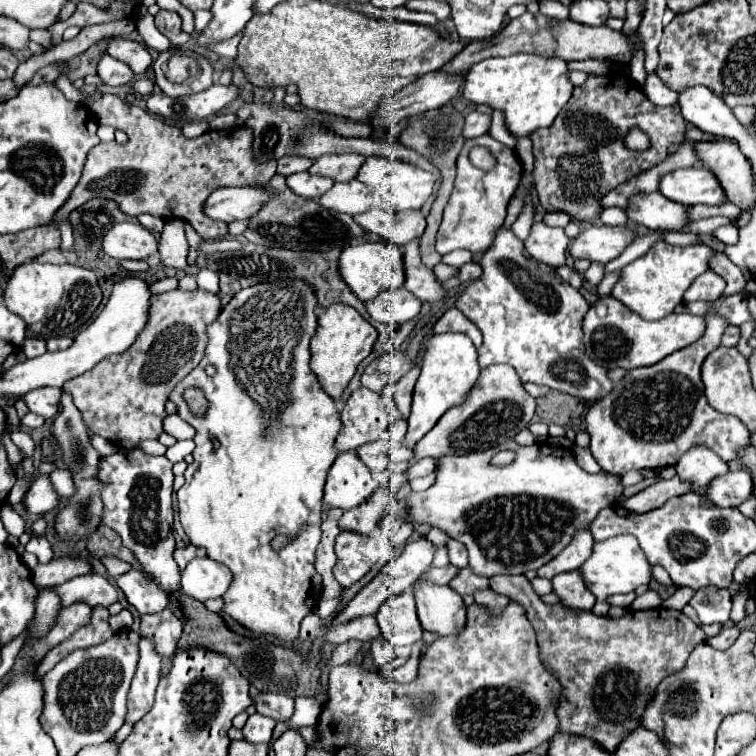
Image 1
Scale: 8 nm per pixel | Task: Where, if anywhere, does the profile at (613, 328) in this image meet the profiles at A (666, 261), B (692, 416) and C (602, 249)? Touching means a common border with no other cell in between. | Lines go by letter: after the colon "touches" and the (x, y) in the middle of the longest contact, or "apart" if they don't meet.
A: touches (635, 312)
B: touches (674, 351)
C: apart

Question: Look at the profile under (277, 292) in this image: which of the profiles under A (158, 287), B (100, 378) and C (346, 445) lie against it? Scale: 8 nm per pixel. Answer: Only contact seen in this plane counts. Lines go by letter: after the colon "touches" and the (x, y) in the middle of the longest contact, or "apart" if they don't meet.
A: apart
B: touches (201, 358)
C: touches (337, 434)

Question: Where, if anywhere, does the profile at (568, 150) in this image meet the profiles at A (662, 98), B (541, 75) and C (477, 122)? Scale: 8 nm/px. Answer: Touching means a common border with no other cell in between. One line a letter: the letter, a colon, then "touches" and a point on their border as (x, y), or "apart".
A: touches (653, 102)
B: touches (556, 117)
C: apart

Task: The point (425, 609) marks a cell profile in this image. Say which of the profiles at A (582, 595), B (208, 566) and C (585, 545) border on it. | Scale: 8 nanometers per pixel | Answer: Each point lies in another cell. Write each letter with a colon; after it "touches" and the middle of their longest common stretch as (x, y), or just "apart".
A: apart
B: apart
C: apart

